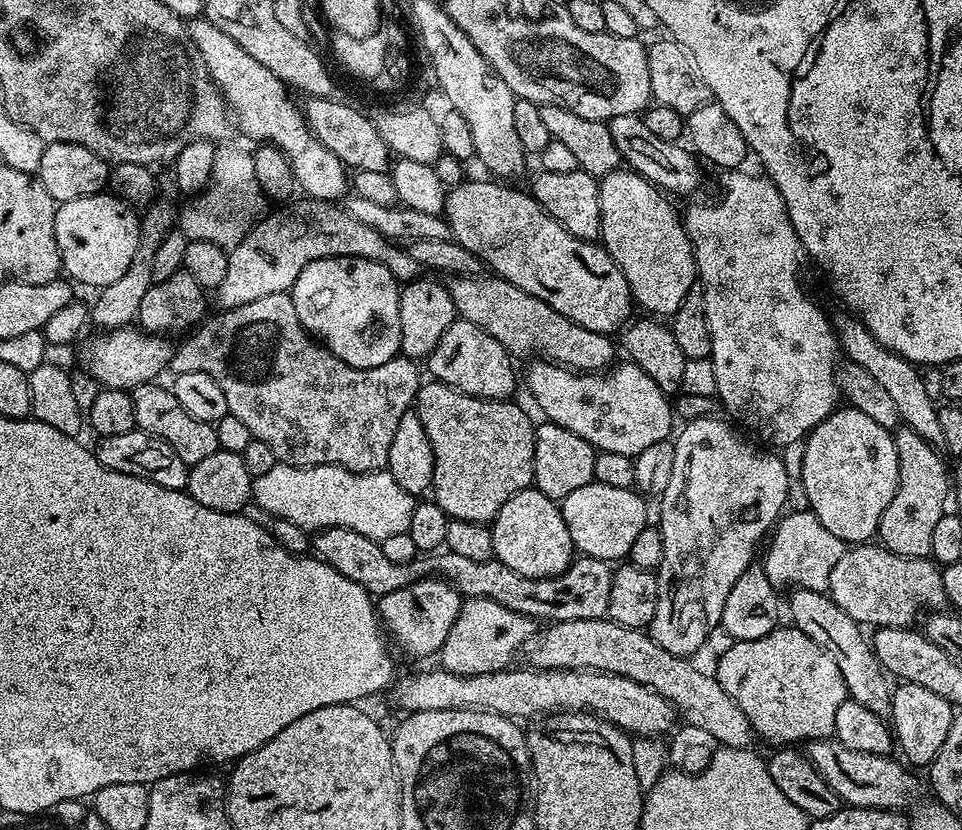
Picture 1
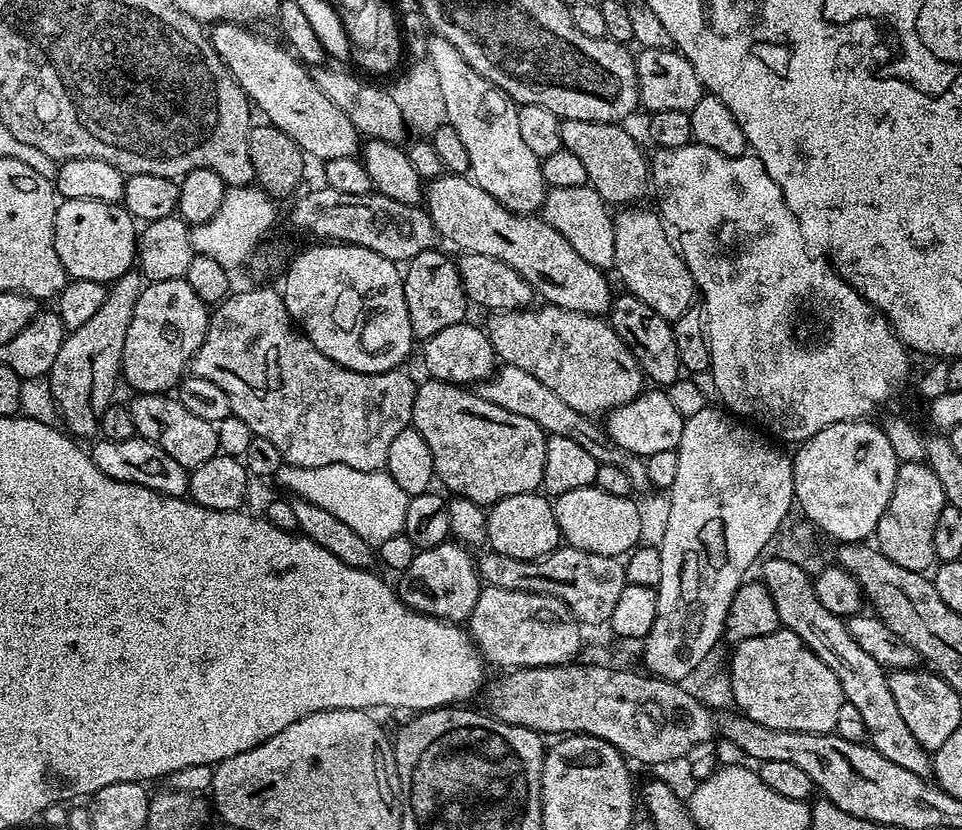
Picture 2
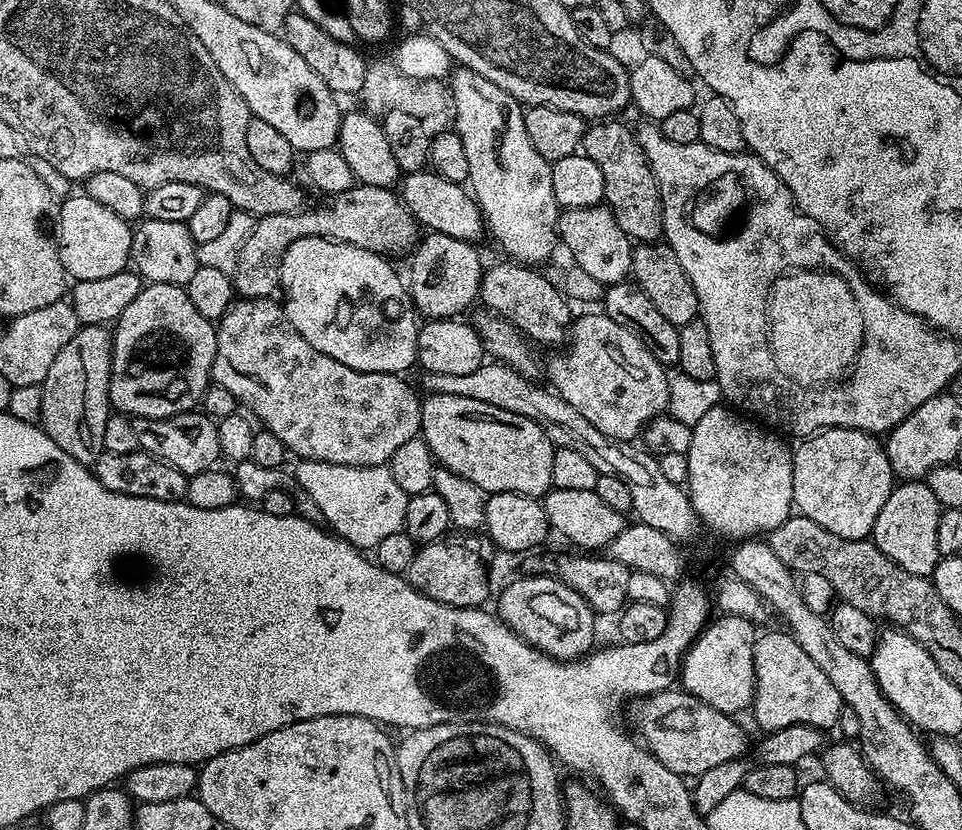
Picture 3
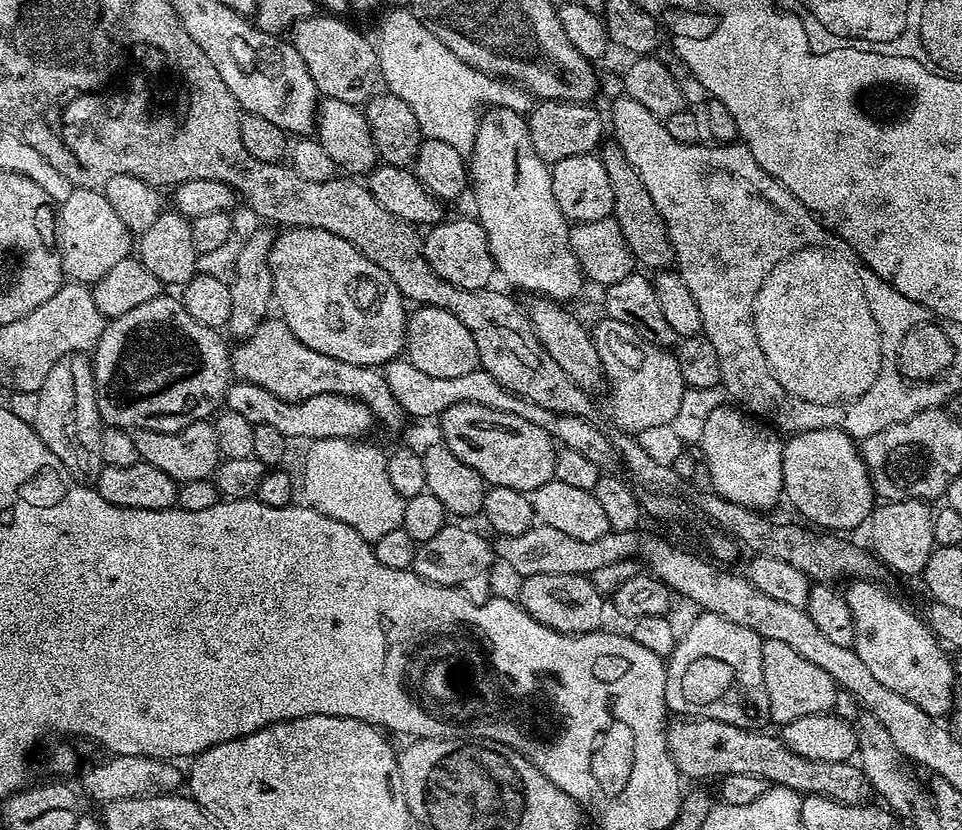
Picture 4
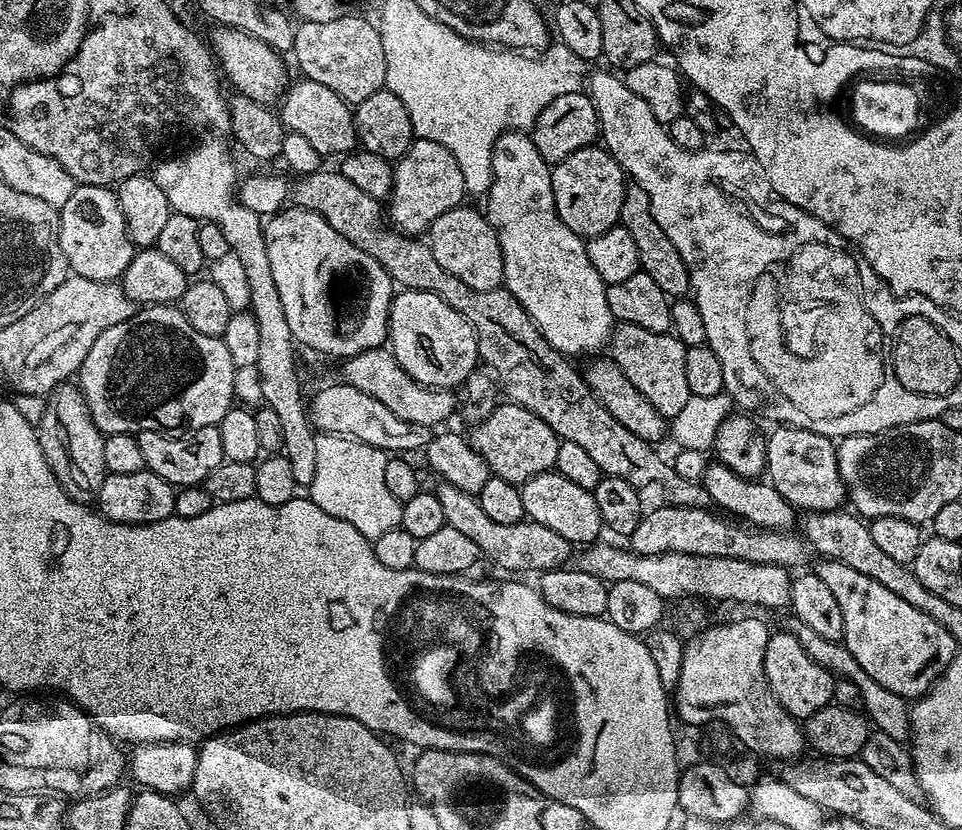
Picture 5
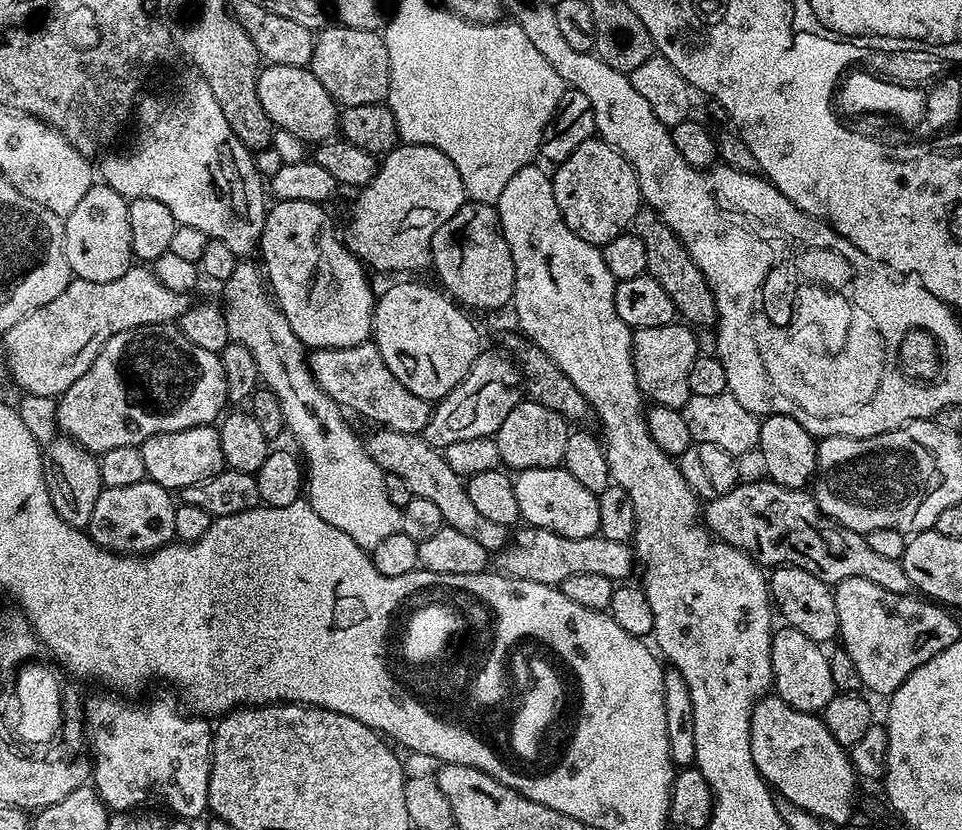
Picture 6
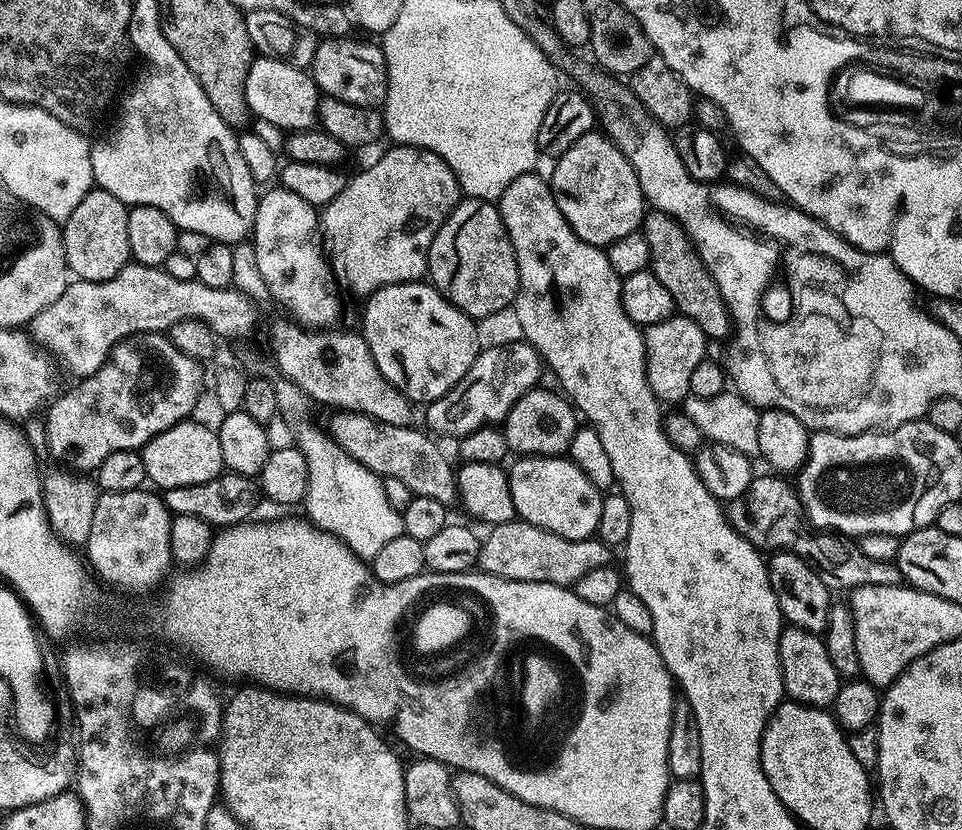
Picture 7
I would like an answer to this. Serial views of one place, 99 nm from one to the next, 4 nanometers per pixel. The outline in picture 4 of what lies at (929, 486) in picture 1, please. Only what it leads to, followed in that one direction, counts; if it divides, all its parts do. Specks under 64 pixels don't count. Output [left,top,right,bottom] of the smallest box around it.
[866,500,937,577]

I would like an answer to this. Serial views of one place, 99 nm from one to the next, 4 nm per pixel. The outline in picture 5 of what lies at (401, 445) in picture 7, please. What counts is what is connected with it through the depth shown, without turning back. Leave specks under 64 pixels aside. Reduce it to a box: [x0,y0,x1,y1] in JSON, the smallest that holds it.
[434,482,574,574]

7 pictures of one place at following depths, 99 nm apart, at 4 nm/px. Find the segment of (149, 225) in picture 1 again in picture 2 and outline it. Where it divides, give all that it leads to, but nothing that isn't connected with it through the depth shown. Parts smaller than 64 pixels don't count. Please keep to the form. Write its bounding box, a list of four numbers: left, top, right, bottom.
[46,270,145,437]

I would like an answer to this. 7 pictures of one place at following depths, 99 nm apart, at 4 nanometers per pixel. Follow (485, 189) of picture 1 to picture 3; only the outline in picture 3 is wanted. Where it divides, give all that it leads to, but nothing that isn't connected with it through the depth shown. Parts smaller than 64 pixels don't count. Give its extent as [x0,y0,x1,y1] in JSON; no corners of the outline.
[398,170,486,241]

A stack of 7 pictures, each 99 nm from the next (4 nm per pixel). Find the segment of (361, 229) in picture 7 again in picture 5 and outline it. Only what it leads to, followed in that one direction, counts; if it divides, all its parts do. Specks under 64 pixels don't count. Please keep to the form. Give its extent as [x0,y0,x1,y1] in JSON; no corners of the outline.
[386,139,466,237]

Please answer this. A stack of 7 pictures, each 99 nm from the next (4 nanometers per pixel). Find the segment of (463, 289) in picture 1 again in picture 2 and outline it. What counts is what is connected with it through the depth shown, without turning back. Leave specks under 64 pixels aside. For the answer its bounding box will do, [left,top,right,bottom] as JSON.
[487,303,645,418]

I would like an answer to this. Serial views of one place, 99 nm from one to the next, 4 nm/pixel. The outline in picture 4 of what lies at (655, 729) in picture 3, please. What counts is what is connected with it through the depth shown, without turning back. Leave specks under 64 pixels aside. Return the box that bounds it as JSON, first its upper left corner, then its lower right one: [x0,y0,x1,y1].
[666,718,870,805]

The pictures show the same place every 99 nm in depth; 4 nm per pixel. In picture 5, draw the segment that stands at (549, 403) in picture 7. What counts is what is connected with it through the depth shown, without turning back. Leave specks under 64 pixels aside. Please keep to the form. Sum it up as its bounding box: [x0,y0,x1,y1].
[470,403,560,486]

